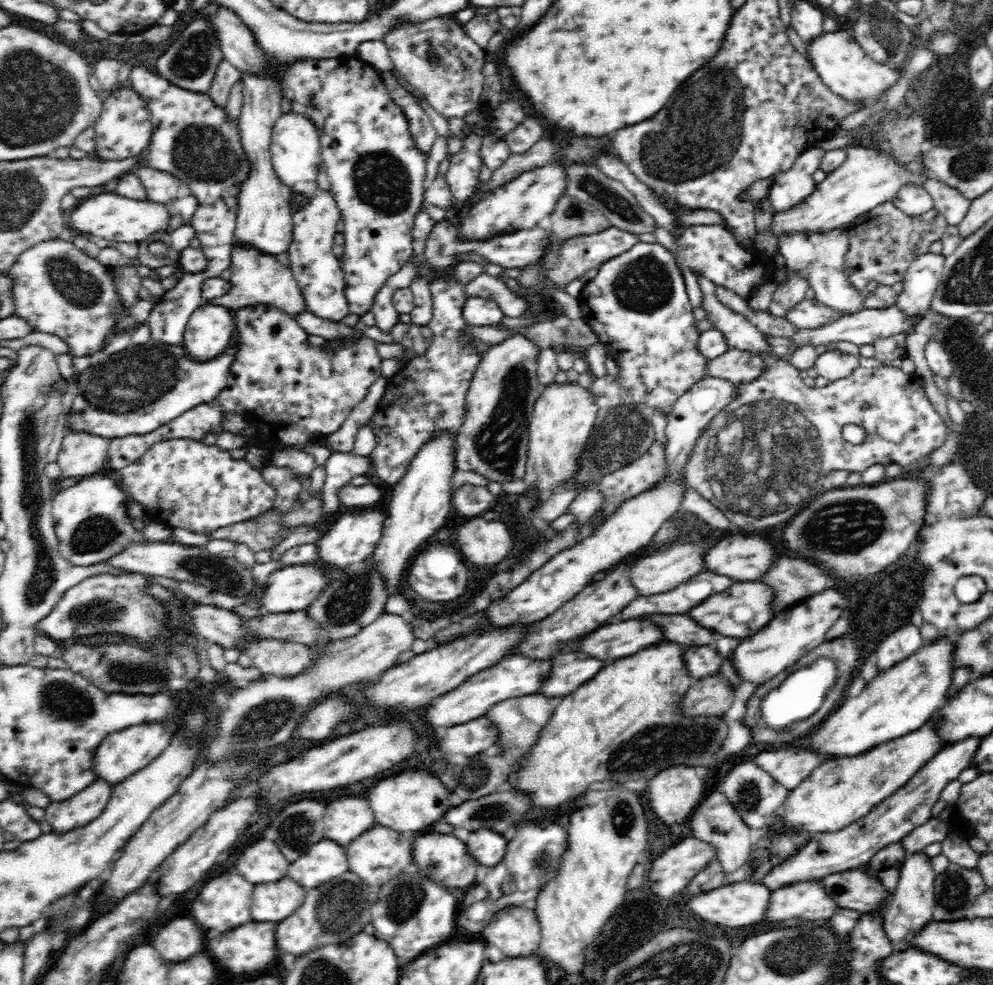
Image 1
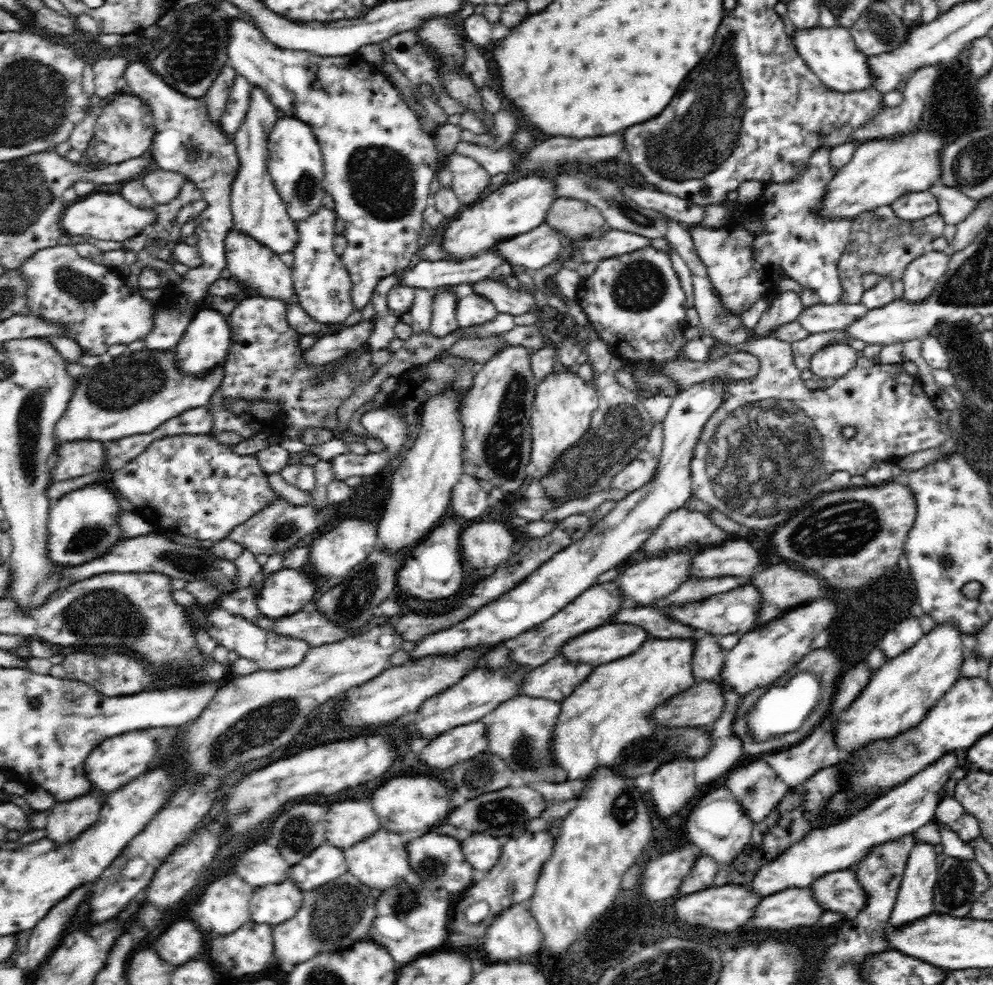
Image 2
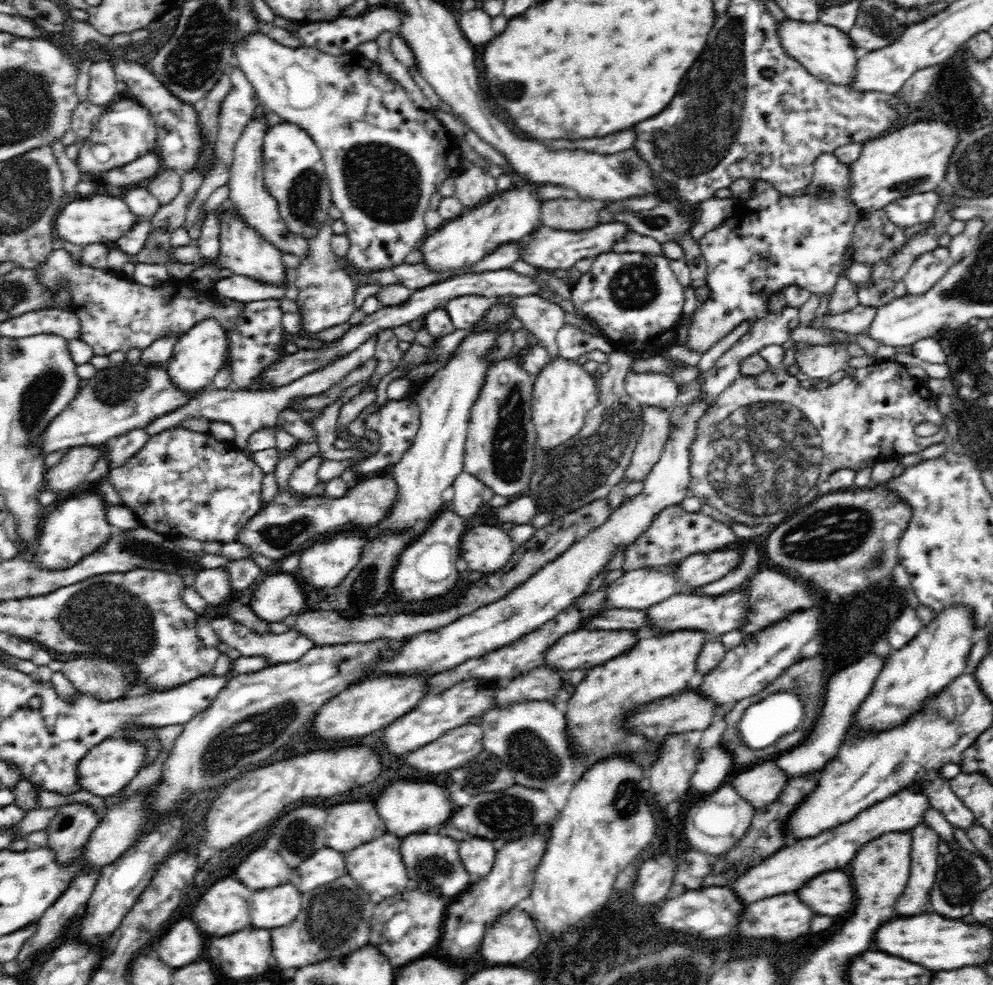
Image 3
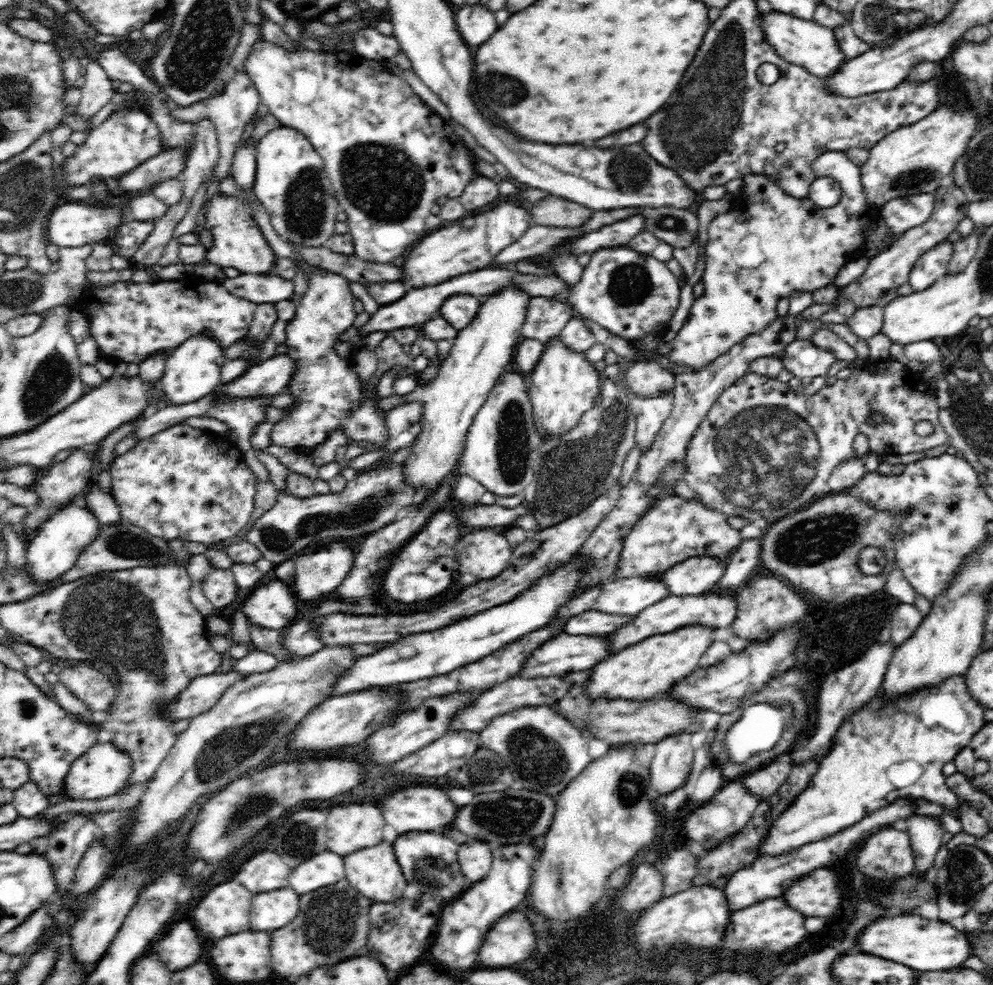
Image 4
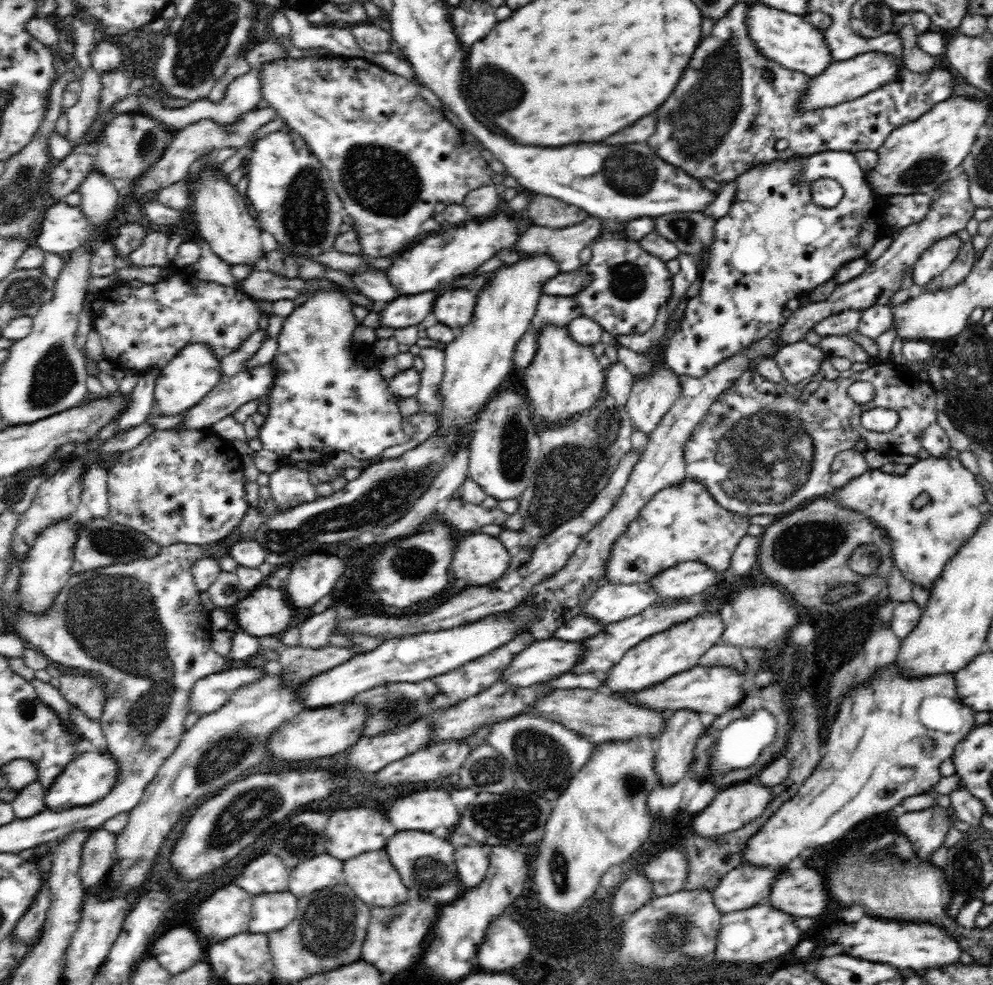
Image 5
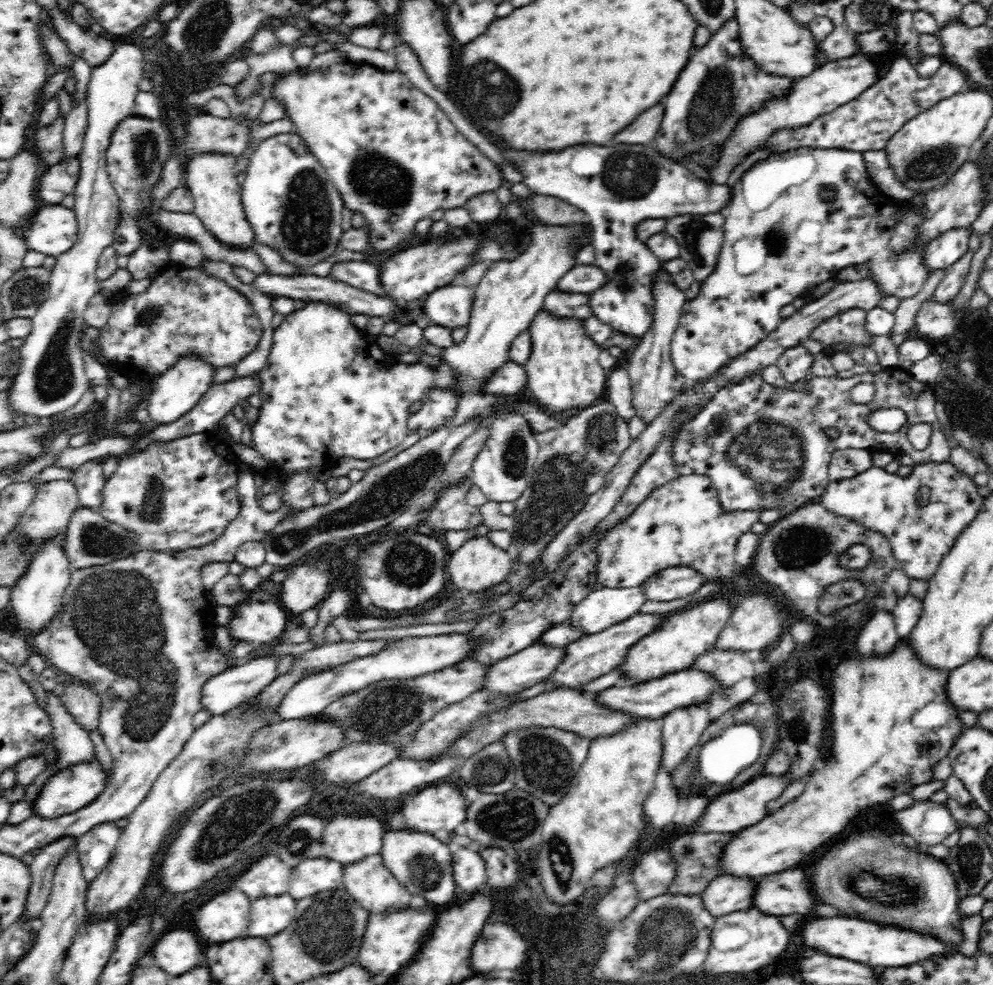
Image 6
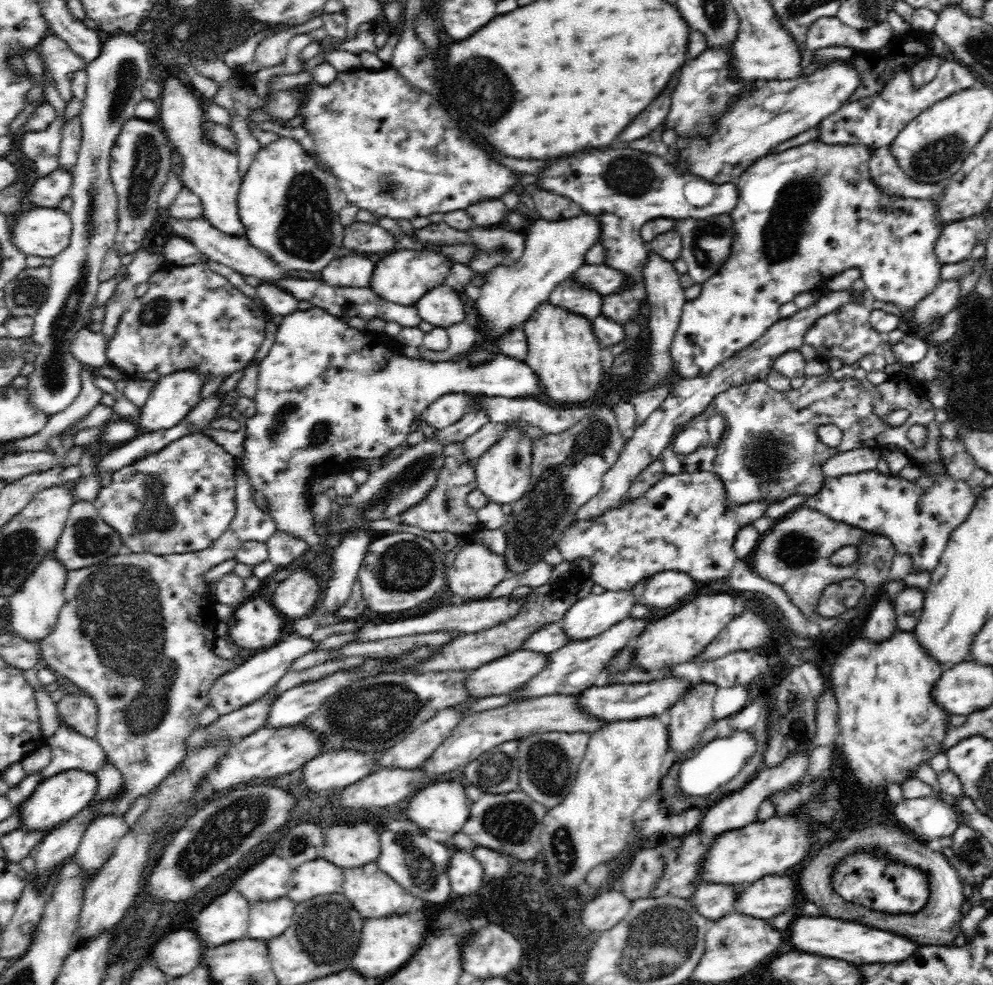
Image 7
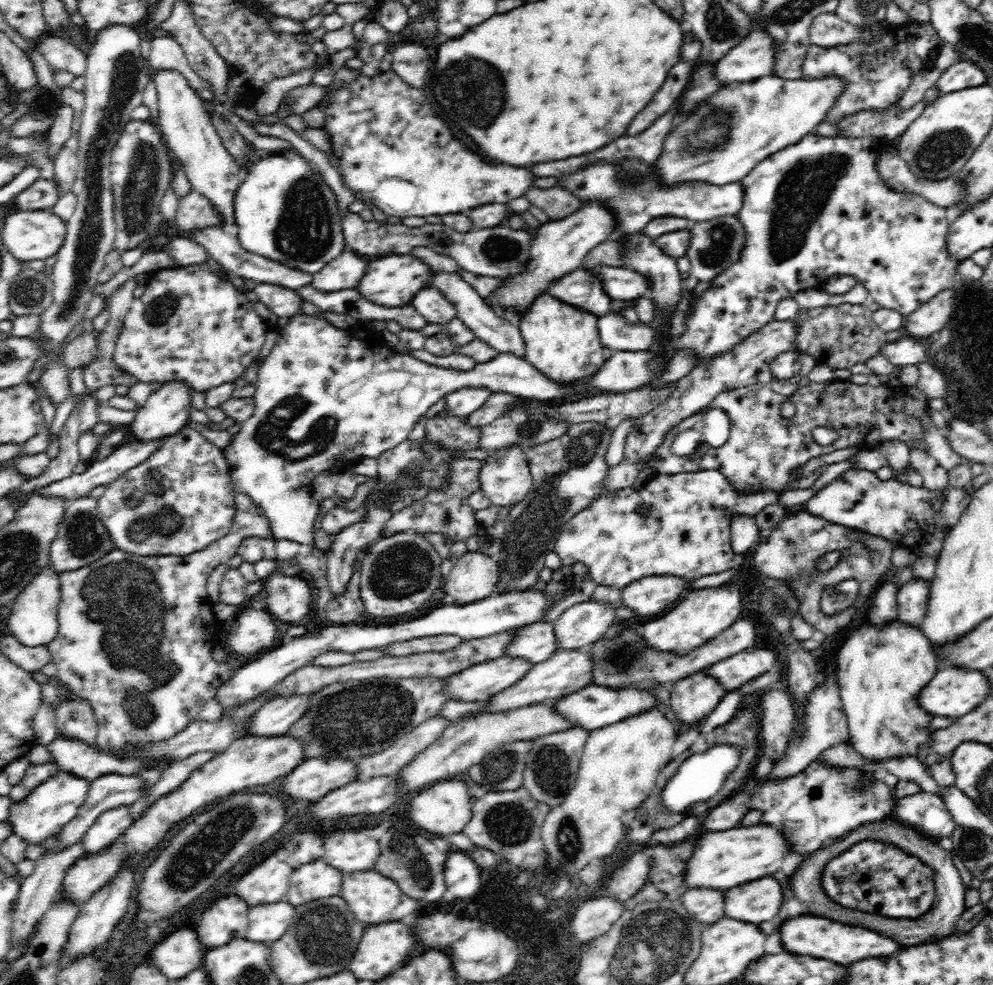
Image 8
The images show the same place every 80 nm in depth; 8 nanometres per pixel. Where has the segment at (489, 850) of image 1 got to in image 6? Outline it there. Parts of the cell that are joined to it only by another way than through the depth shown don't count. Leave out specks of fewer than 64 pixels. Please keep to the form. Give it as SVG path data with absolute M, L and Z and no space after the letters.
M460 848L452 856L452 878L456 888L476 890L486 882L486 865L479 852Z

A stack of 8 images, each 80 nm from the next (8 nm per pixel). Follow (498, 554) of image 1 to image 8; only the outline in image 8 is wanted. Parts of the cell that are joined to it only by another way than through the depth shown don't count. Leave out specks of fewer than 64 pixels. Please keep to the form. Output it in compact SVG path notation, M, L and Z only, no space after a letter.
M480 552L465 553L442 584L445 603L462 606L495 594L499 567L493 557Z

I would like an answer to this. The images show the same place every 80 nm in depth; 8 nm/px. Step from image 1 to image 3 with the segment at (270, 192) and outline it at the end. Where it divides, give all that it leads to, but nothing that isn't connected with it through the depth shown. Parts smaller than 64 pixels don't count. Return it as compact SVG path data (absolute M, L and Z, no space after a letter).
M261 117L258 120L256 118L250 120L246 128L242 131L242 136L238 139L234 147L233 163L228 181L228 186L230 187L228 202L237 210L237 213L243 218L245 224L258 231L264 238L267 238L279 251L295 254L305 259L309 257L309 242L288 231L286 223L278 215L278 201L264 189L262 144L267 130L266 118Z

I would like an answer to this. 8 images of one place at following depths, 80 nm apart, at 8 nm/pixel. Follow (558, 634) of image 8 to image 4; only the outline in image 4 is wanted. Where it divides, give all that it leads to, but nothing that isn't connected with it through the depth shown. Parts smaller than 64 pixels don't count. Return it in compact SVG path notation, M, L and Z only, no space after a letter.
M659 576L617 579L600 588L592 609L608 615L634 617L668 596L668 589Z

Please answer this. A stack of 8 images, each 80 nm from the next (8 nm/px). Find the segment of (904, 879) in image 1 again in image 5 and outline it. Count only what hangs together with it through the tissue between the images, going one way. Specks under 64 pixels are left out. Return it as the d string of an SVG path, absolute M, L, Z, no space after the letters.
M937 805L924 810L910 810L896 819L897 831L906 834L919 860L929 860L944 844L944 837L952 827L946 808Z

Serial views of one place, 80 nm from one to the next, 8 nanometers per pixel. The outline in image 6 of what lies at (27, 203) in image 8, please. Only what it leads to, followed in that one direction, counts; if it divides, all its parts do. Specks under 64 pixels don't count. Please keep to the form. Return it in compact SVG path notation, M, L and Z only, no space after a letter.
M78 156L64 159L51 166L41 176L36 198L44 205L60 204L65 196L72 194L80 172Z

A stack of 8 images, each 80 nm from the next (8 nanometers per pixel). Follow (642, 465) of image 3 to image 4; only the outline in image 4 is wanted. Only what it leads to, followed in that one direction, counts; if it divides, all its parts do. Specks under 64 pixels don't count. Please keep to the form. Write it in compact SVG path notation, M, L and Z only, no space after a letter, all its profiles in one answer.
M664 390L650 398L642 398L636 393L628 394L628 410L636 417L635 438L643 452L652 445L662 423L670 416L673 402L673 390Z

